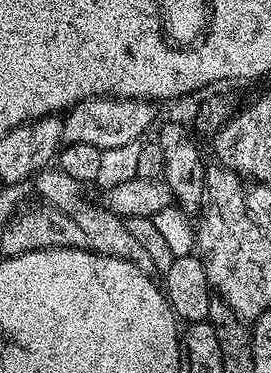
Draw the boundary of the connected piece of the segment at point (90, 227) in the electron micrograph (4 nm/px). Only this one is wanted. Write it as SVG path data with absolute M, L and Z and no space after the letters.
M47 167L42 172L34 174L33 185L45 204L68 215L68 219L74 220L84 230L87 249L105 257L119 257L125 261L131 261L136 267L147 271L154 269L152 259L148 259L148 251L144 251L144 243L140 243L140 239L136 239L136 235L128 231L123 218L105 209L97 200L85 201L82 198L83 182L72 179L72 175L64 175L64 171L60 168Z

